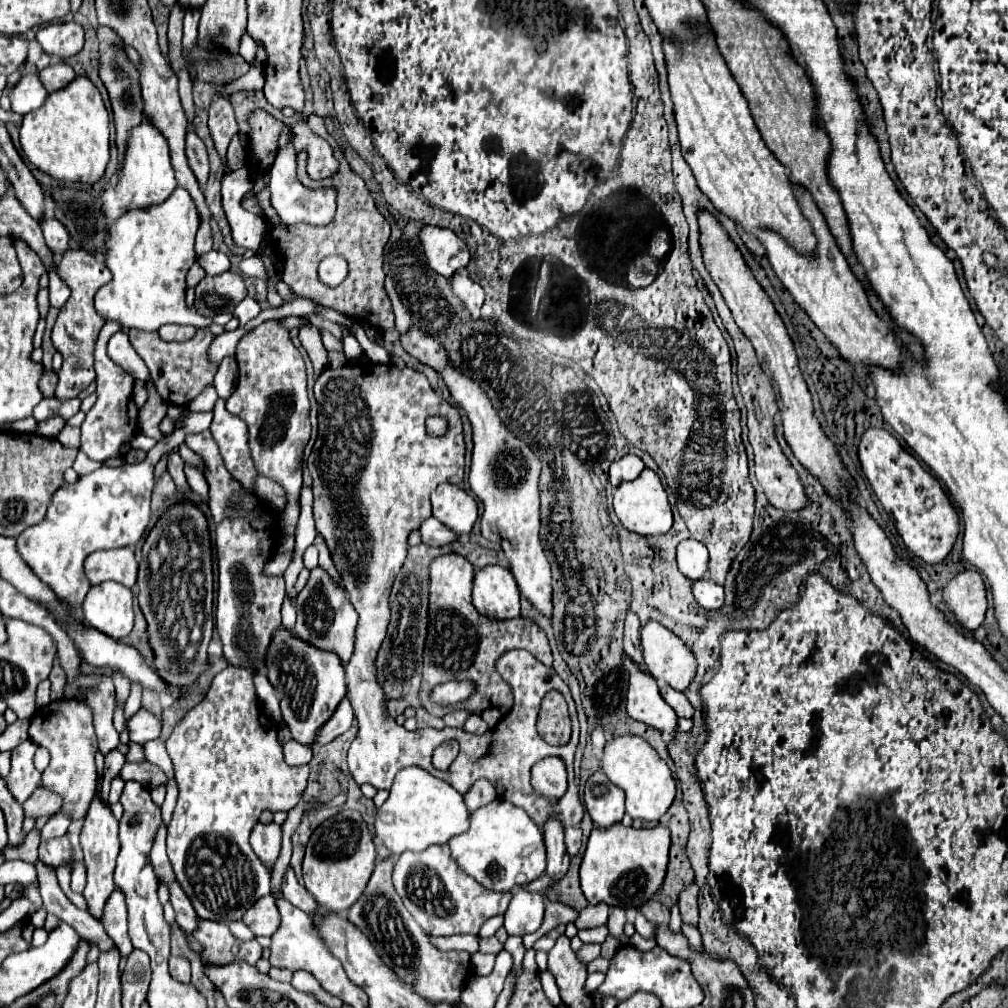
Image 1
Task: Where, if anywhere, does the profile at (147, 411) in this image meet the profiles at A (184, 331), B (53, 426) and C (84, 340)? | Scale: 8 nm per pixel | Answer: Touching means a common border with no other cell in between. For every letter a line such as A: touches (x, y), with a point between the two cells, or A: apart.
A: apart
B: apart
C: apart

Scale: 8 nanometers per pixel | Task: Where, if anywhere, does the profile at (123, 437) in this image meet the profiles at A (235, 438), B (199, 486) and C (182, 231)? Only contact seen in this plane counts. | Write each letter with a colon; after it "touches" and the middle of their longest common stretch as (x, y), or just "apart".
A: apart
B: apart
C: touches (116, 322)

